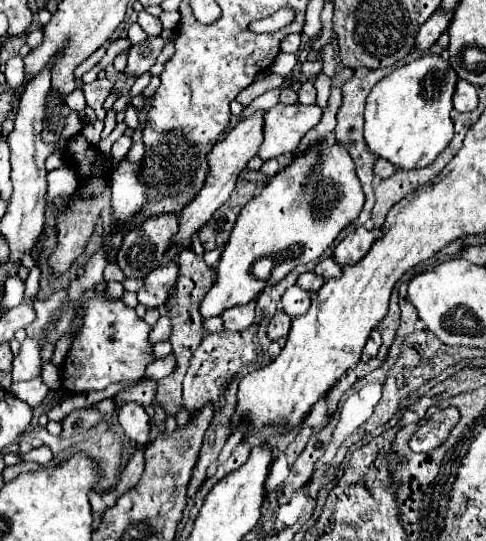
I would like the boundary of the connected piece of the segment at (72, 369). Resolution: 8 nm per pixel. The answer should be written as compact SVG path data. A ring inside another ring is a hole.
M58 291L50 295L48 299L40 299L34 303L36 309L36 321L26 327L28 335L40 335L42 331L48 331L48 343L56 343L60 335L70 333L70 325L74 321L74 311L78 307L84 307L84 319L82 319L82 331L74 335L72 347L68 351L68 357L62 365L62 387L70 393L88 393L106 389L112 383L126 383L126 381L138 381L144 379L146 367L154 363L158 357L150 343L150 331L152 327L136 317L134 309L128 309L122 301L108 301L104 293L88 291L80 301L66 307L56 329L48 329L46 323L50 321L50 315L54 309L58 309L64 301L66 291Z

